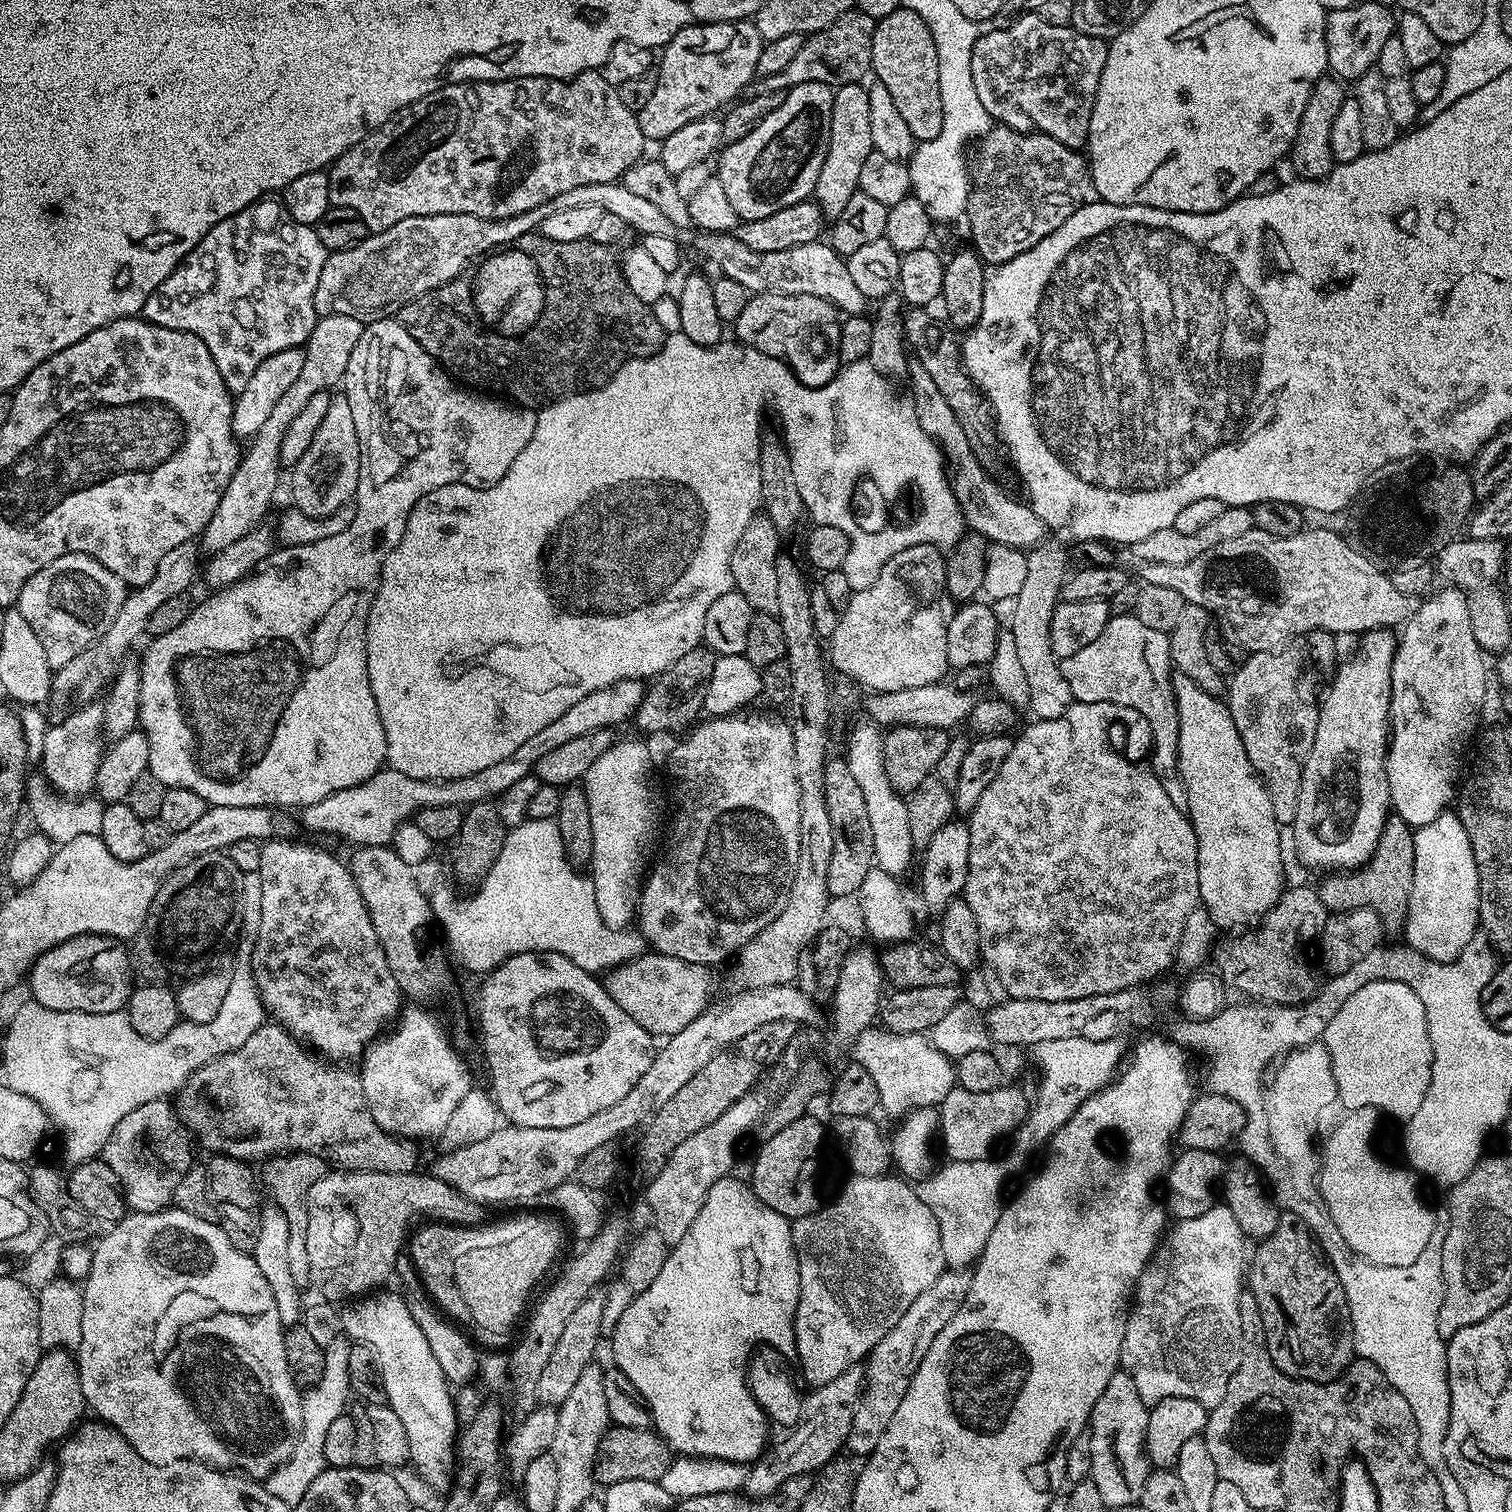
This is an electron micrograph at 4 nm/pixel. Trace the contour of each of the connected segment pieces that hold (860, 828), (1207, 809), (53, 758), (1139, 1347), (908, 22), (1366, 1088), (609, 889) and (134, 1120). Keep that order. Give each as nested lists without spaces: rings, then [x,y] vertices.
[[[829,759],[824,765],[824,785],[826,786],[826,810],[830,812],[830,822],[834,830],[834,850],[830,854],[830,874],[828,875],[828,895],[855,897],[857,890],[862,886],[862,878],[874,867],[874,833],[870,831],[870,817],[866,815],[866,801],[862,798],[862,789],[850,774],[847,759]]]
[[[1179,674],[1173,675],[1172,693],[1176,699],[1176,709],[1178,710],[1178,746],[1176,747],[1176,770],[1188,799],[1186,815],[1192,821],[1192,829],[1198,842],[1198,890],[1200,891],[1200,902],[1203,908],[1208,911],[1210,918],[1216,923],[1217,929],[1236,928],[1232,930],[1244,930],[1249,926],[1255,926],[1264,919],[1264,916],[1278,902],[1281,892],[1286,887],[1284,881],[1284,856],[1280,853],[1280,832],[1281,825],[1274,819],[1274,806],[1270,802],[1268,786],[1264,783],[1259,772],[1250,762],[1246,754],[1246,746],[1242,746],[1242,738],[1238,734],[1238,726],[1234,726],[1234,718],[1230,714],[1227,703],[1220,696],[1207,693],[1199,688],[1190,678]]]
[[[84,702],[81,708],[76,708],[65,720],[53,723],[48,733],[44,735],[39,763],[44,763],[42,774],[49,784],[63,797],[84,798],[95,789],[96,775],[100,760],[106,747],[102,739],[104,730],[104,705],[97,702]]]
[[[1214,1206],[1206,1214],[1181,1220],[1175,1226],[1173,1232],[1171,1229],[1161,1239],[1136,1283],[1135,1307],[1128,1313],[1126,1334],[1122,1338],[1120,1368],[1134,1378],[1144,1404],[1151,1406],[1162,1402],[1162,1398],[1194,1398],[1194,1402],[1210,1410],[1226,1398],[1226,1386],[1230,1386],[1242,1354],[1238,1298],[1246,1284],[1246,1237],[1226,1206]]]
[[[901,6],[894,14],[886,14],[876,21],[872,47],[872,72],[886,88],[890,99],[902,114],[902,122],[910,126],[913,141],[938,138],[942,130],[942,94],[938,94],[938,50],[930,34],[930,26]]]
[[[1397,980],[1366,982],[1351,998],[1346,998],[1342,1010],[1330,1018],[1322,1042],[1330,1050],[1330,1066],[1334,1066],[1334,1082],[1339,1103],[1351,1110],[1377,1108],[1400,1122],[1408,1121],[1419,1100],[1426,1098],[1432,1077],[1432,1047],[1428,1037],[1426,1014],[1420,1011],[1420,1001],[1414,990]]]
[[[617,739],[610,746],[610,750],[606,750],[606,754],[602,754],[602,758],[598,758],[598,762],[594,762],[594,766],[590,766],[590,770],[584,775],[582,787],[586,794],[586,799],[590,802],[590,826],[594,829],[594,850],[592,851],[592,859],[590,861],[590,879],[594,886],[594,902],[598,902],[598,914],[602,914],[602,922],[606,922],[606,926],[611,928],[627,929],[628,924],[637,919],[638,905],[640,903],[640,889],[642,881],[646,876],[646,869],[649,867],[648,855],[652,852],[652,847],[656,844],[656,804],[652,801],[652,752],[640,740],[620,740]]]
[[[167,1099],[146,1102],[146,1106],[138,1106],[138,1110],[130,1110],[118,1126],[110,1134],[104,1147],[102,1158],[118,1174],[118,1182],[124,1191],[124,1201],[132,1212],[162,1212],[172,1204],[174,1190],[178,1190],[178,1182],[182,1182],[182,1174],[194,1166],[192,1160],[192,1142],[194,1136],[187,1124],[180,1119],[177,1109],[168,1105]]]

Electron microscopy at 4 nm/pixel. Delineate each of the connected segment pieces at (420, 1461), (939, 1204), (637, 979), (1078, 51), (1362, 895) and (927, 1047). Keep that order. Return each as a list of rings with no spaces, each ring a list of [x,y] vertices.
[[[376,1290],[371,1294],[365,1295],[363,1298],[353,1299],[351,1302],[345,1303],[339,1309],[341,1329],[355,1343],[365,1344],[374,1350],[374,1354],[378,1354],[378,1366],[382,1370],[382,1382],[386,1386],[387,1405],[394,1410],[394,1414],[398,1414],[406,1429],[406,1435],[410,1438],[410,1464],[411,1467],[416,1467],[416,1472],[429,1484],[432,1488],[444,1488],[443,1490],[451,1489],[454,1483],[454,1473],[457,1465],[457,1439],[458,1439],[458,1419],[456,1417],[456,1402],[454,1399],[453,1389],[448,1383],[448,1379],[442,1374],[442,1366],[438,1366],[437,1359],[434,1358],[433,1351],[430,1350],[430,1342],[426,1342],[426,1334],[422,1334],[422,1326],[418,1326],[418,1322],[414,1322],[414,1314],[412,1313],[411,1303],[406,1299],[403,1300],[396,1292],[384,1292],[385,1290]]]
[[[995,1158],[974,1162],[954,1160],[945,1165],[945,1168],[937,1167],[919,1181],[918,1191],[922,1202],[930,1206],[938,1222],[945,1265],[952,1270],[964,1270],[979,1260],[998,1222],[1002,1211],[1000,1195],[1003,1194],[1004,1183],[1008,1180],[1008,1168]]]
[[[651,950],[625,964],[619,964],[603,977],[604,989],[653,1038],[667,1038],[686,1030],[698,1014],[709,1007],[712,996],[712,972],[707,964],[691,964],[678,958],[661,956]]]
[[[1018,16],[1002,28],[992,28],[985,31],[974,42],[974,54],[970,54],[970,74],[974,74],[974,91],[978,93],[978,102],[986,106],[986,114],[992,116],[997,125],[1012,128],[1015,132],[1040,132],[1043,136],[1054,138],[1064,148],[1080,150],[1087,145],[1090,130],[1090,114],[1094,110],[1094,98],[1098,94],[1098,82],[1102,78],[1102,66],[1106,66],[1108,44],[1097,36],[1087,36],[1077,32],[1068,24],[1051,24],[1037,16]]]
[[[1389,818],[1384,823],[1382,838],[1378,838],[1378,846],[1374,854],[1365,862],[1363,868],[1345,871],[1343,874],[1328,874],[1323,877],[1324,881],[1318,884],[1320,901],[1322,906],[1328,908],[1329,913],[1348,912],[1351,908],[1371,908],[1380,921],[1384,923],[1389,933],[1399,933],[1404,926],[1408,899],[1410,898],[1410,886],[1414,882],[1414,832],[1408,824],[1398,818]]]
[[[873,1026],[855,1037],[856,1056],[855,1063],[861,1064],[874,1078],[874,1086],[878,1090],[879,1107],[885,1108],[895,1118],[903,1117],[916,1108],[936,1108],[950,1094],[952,1088],[957,1087],[956,1070],[953,1061],[944,1056],[933,1046],[931,1039],[921,1033],[892,1033],[883,1026]]]

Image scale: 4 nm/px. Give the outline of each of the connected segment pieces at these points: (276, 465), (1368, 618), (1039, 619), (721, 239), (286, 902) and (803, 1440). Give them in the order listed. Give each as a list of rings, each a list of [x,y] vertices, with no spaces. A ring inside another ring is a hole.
[[[333,312],[330,316],[317,319],[307,344],[303,345],[302,374],[298,374],[294,386],[290,386],[290,390],[282,394],[278,406],[270,410],[262,430],[258,430],[256,435],[251,437],[249,444],[252,445],[243,449],[240,465],[234,470],[218,502],[218,510],[214,510],[210,522],[204,528],[202,548],[205,553],[215,554],[226,550],[228,546],[234,546],[238,538],[246,538],[250,530],[265,523],[264,515],[267,514],[268,507],[272,504],[272,495],[280,484],[282,438],[286,430],[290,430],[290,422],[298,418],[298,413],[305,408],[306,402],[310,402],[310,398],[314,398],[314,394],[335,389],[335,384],[337,387],[343,381],[350,354],[354,354],[354,346],[358,346],[358,338],[364,329],[365,325],[358,316],[343,316]]]
[[[1253,526],[1246,534],[1218,542],[1218,546],[1206,550],[1206,554],[1198,554],[1198,558],[1185,564],[1169,566],[1166,562],[1144,562],[1139,567],[1139,579],[1145,585],[1166,586],[1178,591],[1187,603],[1204,607],[1217,621],[1220,619],[1218,624],[1223,635],[1233,645],[1236,643],[1238,647],[1245,648],[1248,654],[1279,649],[1291,641],[1288,640],[1291,636],[1300,638],[1314,630],[1333,634],[1363,634],[1376,628],[1392,630],[1403,625],[1418,607],[1417,597],[1399,592],[1392,585],[1391,575],[1358,554],[1358,550],[1349,546],[1339,531],[1331,532],[1328,528],[1308,526],[1298,534],[1278,538]]]
[[[1046,540],[1031,549],[1026,560],[1028,574],[1022,590],[1011,605],[1010,631],[1014,636],[1015,649],[1018,650],[1019,663],[1026,674],[1027,707],[1032,708],[1032,716],[1036,720],[1061,718],[1074,701],[1070,686],[1066,686],[1066,678],[1060,669],[1060,661],[1050,646],[1050,618],[1061,601],[1061,587],[1068,573],[1066,548],[1060,542]]]
[[[701,231],[699,235],[696,244],[712,259],[713,266],[717,268],[715,271],[746,286],[749,294],[810,294],[814,298],[826,298],[826,302],[836,305],[841,313],[848,316],[859,316],[865,311],[866,298],[850,278],[848,261],[832,249],[831,243],[815,240],[790,250],[755,252],[748,246],[742,246],[735,235],[727,232]]]
[[[277,838],[260,845],[262,850],[259,871],[262,878],[262,922],[254,930],[256,945],[252,948],[252,956],[250,955],[252,977],[260,991],[267,1015],[275,1023],[281,1024],[295,1040],[299,1040],[301,1044],[332,1062],[359,1061],[366,1051],[366,1046],[381,1035],[385,1026],[391,1025],[399,1017],[402,1011],[402,1003],[400,1004],[402,993],[390,970],[390,962],[386,962],[382,942],[378,942],[378,934],[374,932],[374,922],[370,922],[366,902],[362,902],[362,894],[358,890],[356,879],[352,877],[351,867],[345,861],[343,864],[338,857],[331,856],[320,848],[311,848],[308,844],[291,844],[290,841],[291,839],[288,838]]]
[[[863,1363],[850,1366],[838,1378],[834,1378],[834,1382],[811,1389],[812,1400],[808,1400],[808,1416],[804,1416],[800,1432],[796,1432],[796,1436],[792,1436],[792,1440],[788,1440],[788,1444],[784,1444],[784,1448],[780,1448],[780,1452],[772,1456],[772,1460],[768,1460],[768,1468],[755,1461],[760,1468],[752,1464],[747,1469],[746,1492],[748,1490],[749,1497],[769,1496],[790,1478],[815,1473],[821,1466],[841,1455],[848,1442],[850,1426],[854,1422],[854,1410],[858,1406],[860,1395],[864,1393],[864,1367]]]

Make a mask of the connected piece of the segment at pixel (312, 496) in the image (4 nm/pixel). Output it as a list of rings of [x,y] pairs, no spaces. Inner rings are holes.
[[[343,394],[333,395],[326,418],[310,442],[310,450],[291,469],[292,500],[295,511],[303,516],[332,516],[344,503],[351,501],[356,494],[358,474],[360,473],[360,447],[358,430],[354,430],[354,413],[350,411],[348,397]]]

